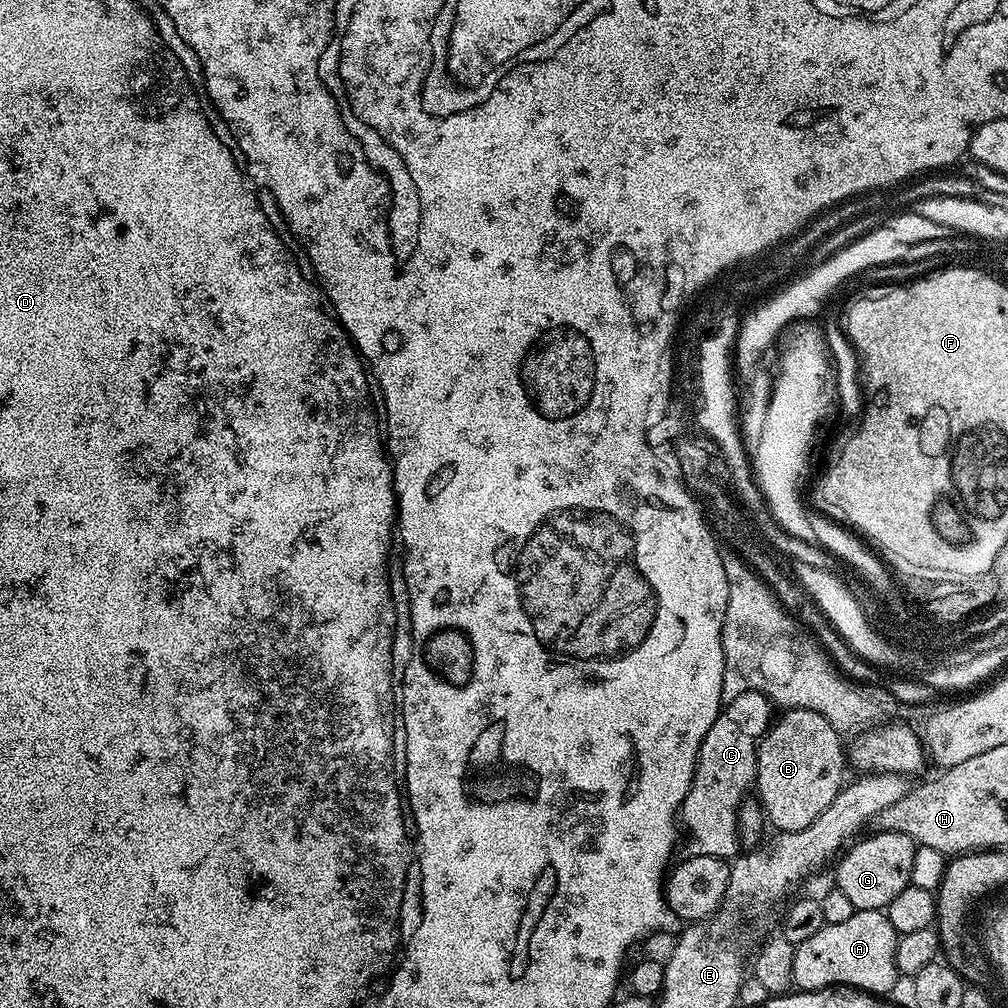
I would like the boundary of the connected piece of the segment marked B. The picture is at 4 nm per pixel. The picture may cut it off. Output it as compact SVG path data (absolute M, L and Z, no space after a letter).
M789 708L783 714L777 715L773 719L769 729L765 732L764 737L760 739L756 750L756 778L754 781L754 792L758 797L758 801L763 808L767 823L773 824L776 832L793 832L794 830L806 830L806 826L810 826L810 822L814 822L814 818L818 818L822 814L822 810L826 810L826 806L830 806L830 802L834 802L834 798L844 787L846 777L844 777L844 768L846 769L846 744L843 744L841 733L834 730L834 726L830 726L830 722L826 722L826 718L822 718L822 714L818 714L814 710L806 710L805 708Z

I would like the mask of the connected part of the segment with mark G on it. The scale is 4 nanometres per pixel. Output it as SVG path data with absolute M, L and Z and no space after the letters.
M877 831L875 835L868 836L865 840L857 839L835 861L835 887L840 888L842 894L846 894L846 898L850 898L858 910L887 909L888 904L894 902L894 898L898 898L898 894L902 894L902 890L914 880L912 867L916 864L916 841L897 832Z

